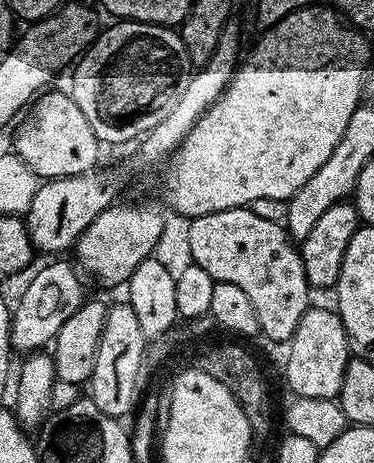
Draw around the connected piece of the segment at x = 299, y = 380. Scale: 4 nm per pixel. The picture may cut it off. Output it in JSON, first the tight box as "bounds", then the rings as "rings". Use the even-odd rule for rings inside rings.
{"bounds":[286,304,352,399],"rings":[[[318,304],[311,305],[304,316],[300,316],[300,324],[296,324],[296,332],[290,338],[288,349],[286,382],[290,385],[291,395],[337,399],[342,387],[344,368],[352,357],[350,341],[337,309],[325,310]]]}

